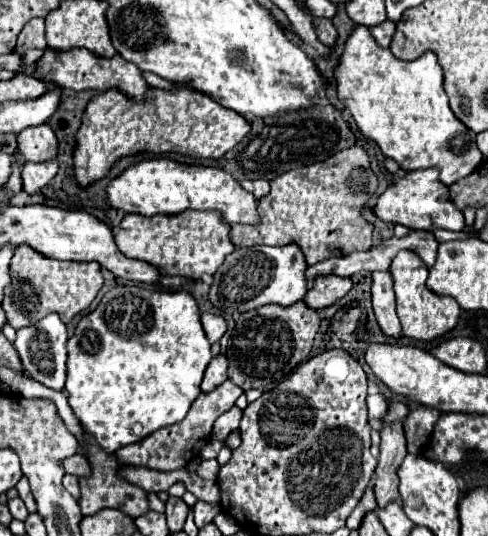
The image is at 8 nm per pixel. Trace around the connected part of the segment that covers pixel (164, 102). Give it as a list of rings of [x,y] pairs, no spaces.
[[[178,86],[174,92],[150,90],[146,102],[132,102],[118,90],[104,92],[94,96],[82,114],[82,126],[76,132],[76,146],[72,152],[74,178],[80,188],[86,188],[108,176],[110,168],[120,158],[140,152],[176,152],[190,158],[218,160],[248,132],[250,124],[234,110],[186,86]]]

